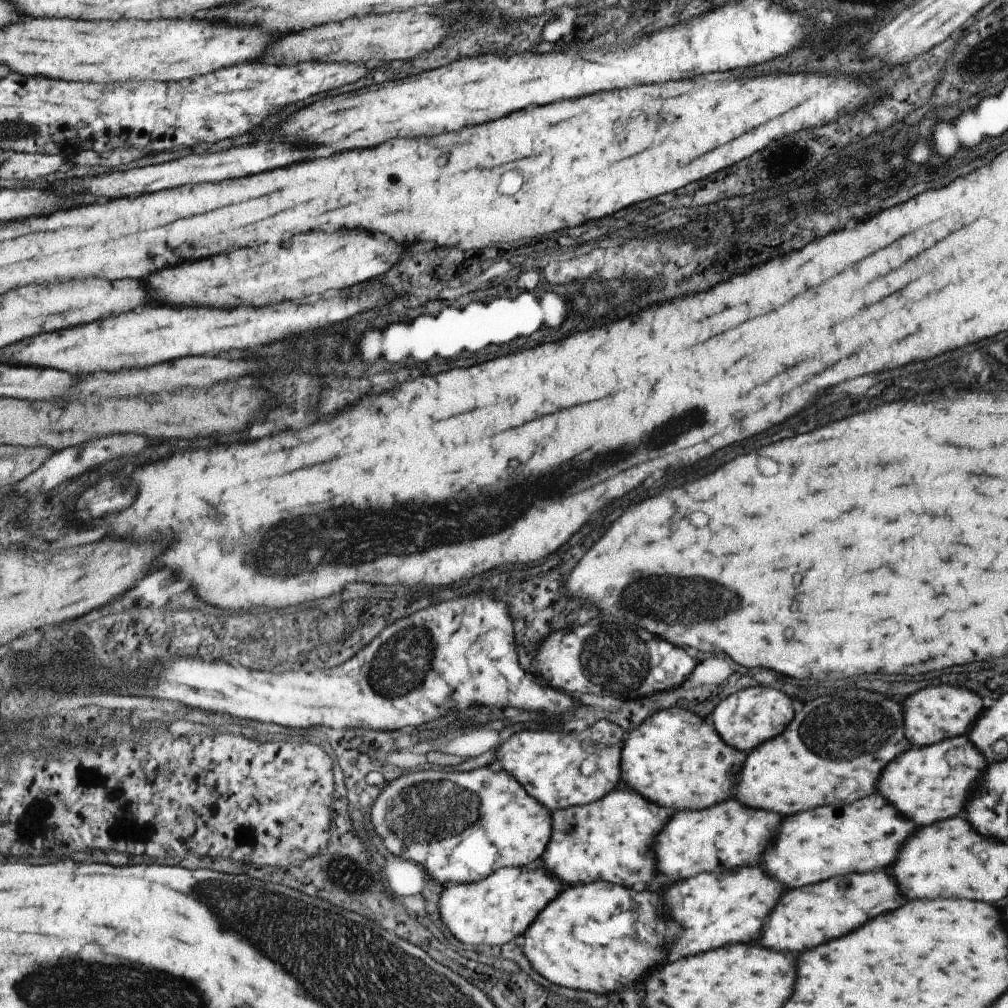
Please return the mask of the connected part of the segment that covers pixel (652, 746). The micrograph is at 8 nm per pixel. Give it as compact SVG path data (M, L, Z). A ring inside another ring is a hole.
M668 708L648 718L626 738L621 766L624 782L650 802L674 810L702 810L732 798L734 784L738 784L738 772L742 770L748 752L730 748L722 737L718 736L718 732L714 732L714 726L704 720L706 719L680 708Z

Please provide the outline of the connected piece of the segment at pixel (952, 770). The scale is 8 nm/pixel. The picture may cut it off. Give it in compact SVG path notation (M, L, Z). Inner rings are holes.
M968 736L950 738L924 748L910 748L896 760L888 764L878 782L878 792L898 808L906 818L914 820L918 826L934 824L956 816L964 810L970 800L970 792L976 788L976 780L988 768L986 758L978 748L974 748Z

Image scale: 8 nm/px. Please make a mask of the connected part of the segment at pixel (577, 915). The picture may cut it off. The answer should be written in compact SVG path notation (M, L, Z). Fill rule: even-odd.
M608 881L571 885L551 900L514 942L522 946L523 953L534 970L558 986L601 995L618 992L646 974L658 962L664 964L664 958L670 952L670 940L674 940L674 936L678 936L682 930L680 924L674 924L674 920L662 916L660 902L662 900L658 892L636 892L632 888L614 886Z

